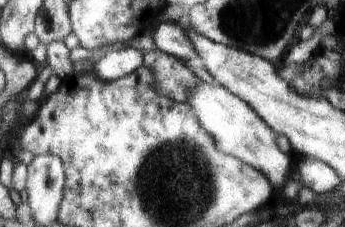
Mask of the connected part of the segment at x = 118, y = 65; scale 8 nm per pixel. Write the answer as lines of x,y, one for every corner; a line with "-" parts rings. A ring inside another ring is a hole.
118,45
95,62
92,73
103,82
119,80
135,72
139,66
143,66
143,62
145,62
143,51

